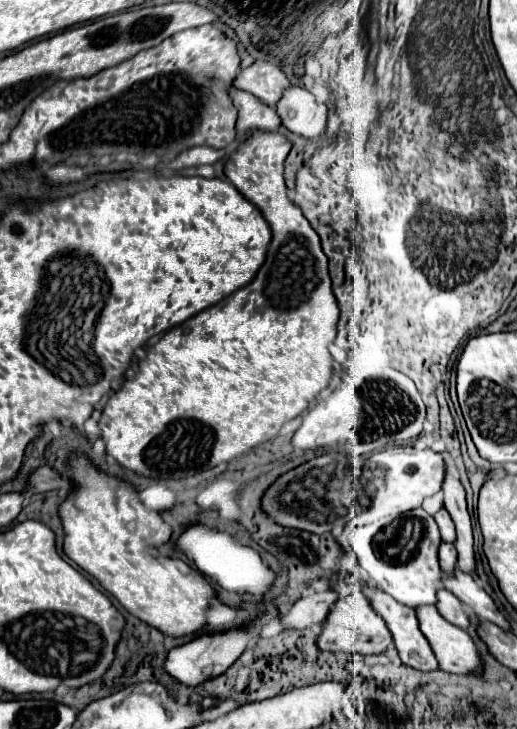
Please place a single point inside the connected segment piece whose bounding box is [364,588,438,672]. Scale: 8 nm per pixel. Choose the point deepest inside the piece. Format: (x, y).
(413, 647)

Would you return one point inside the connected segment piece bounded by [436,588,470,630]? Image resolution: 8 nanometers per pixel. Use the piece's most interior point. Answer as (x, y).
(450, 607)

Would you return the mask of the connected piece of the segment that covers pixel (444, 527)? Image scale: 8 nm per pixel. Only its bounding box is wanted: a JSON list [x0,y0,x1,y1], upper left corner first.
[434,508,456,544]

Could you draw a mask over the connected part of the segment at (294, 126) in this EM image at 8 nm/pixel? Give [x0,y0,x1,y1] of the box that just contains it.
[276,84,328,138]

